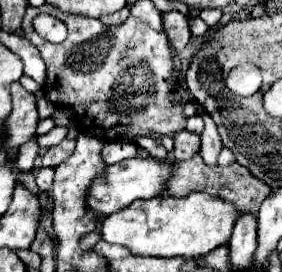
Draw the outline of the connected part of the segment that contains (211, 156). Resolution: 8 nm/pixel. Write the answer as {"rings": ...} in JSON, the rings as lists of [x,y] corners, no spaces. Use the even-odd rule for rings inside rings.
{"rings":[[[204,113],[202,119],[206,123],[206,129],[202,133],[202,151],[200,151],[200,155],[202,155],[204,163],[212,167],[212,165],[218,163],[218,153],[222,149],[222,141],[220,141],[220,135],[218,135],[218,129],[216,129],[212,117]]]}

